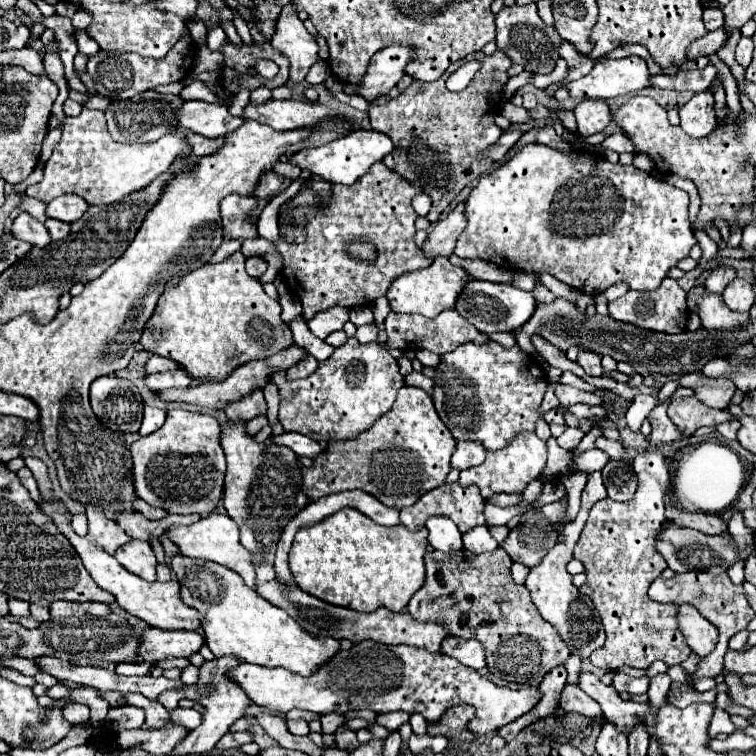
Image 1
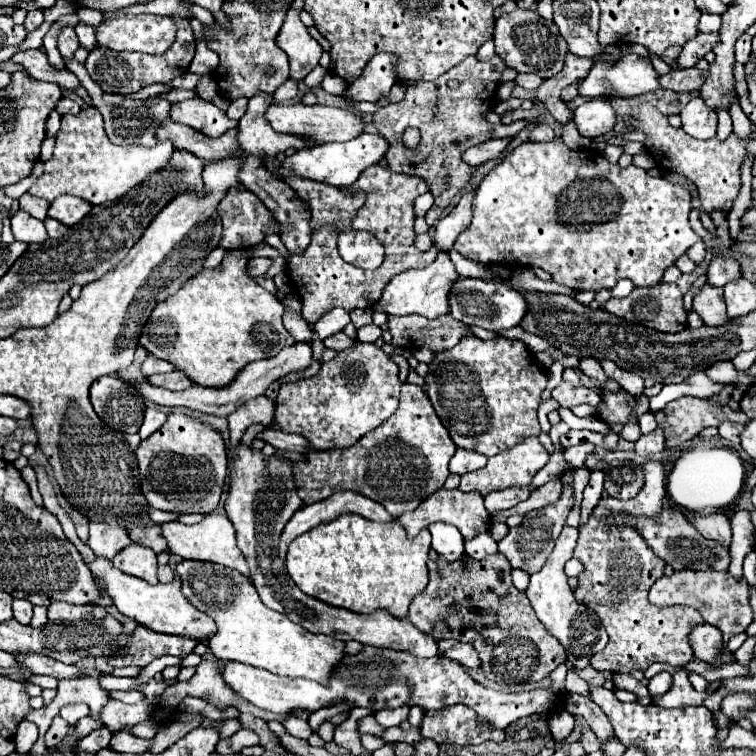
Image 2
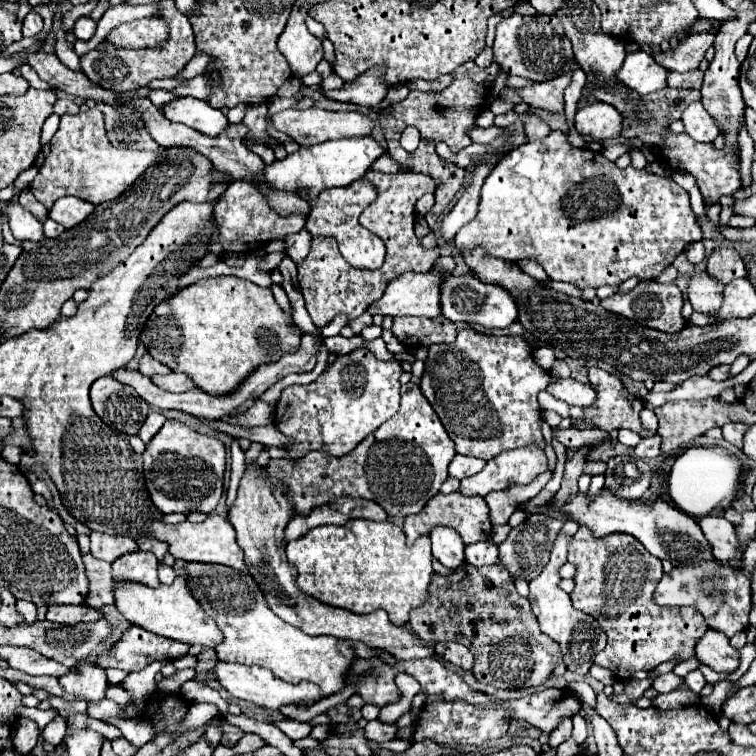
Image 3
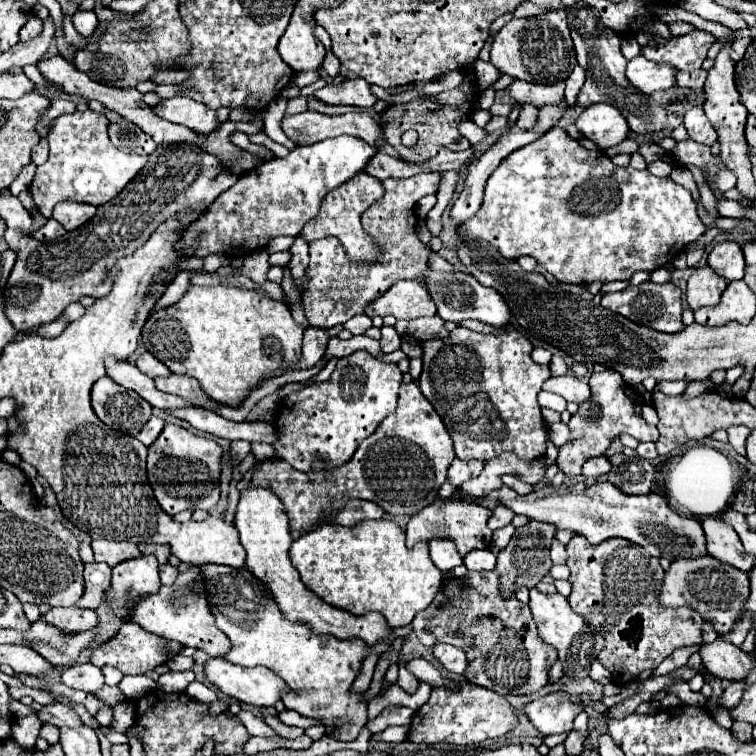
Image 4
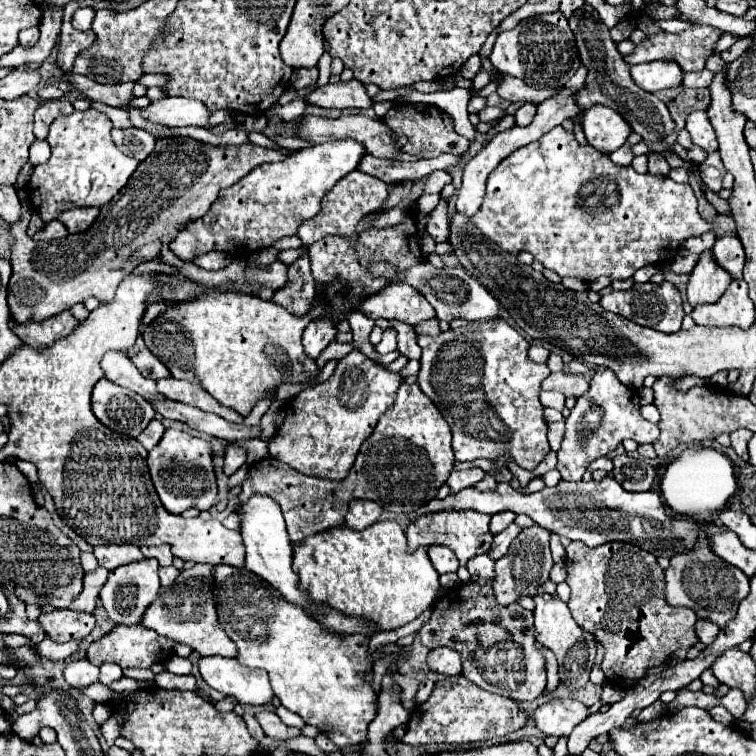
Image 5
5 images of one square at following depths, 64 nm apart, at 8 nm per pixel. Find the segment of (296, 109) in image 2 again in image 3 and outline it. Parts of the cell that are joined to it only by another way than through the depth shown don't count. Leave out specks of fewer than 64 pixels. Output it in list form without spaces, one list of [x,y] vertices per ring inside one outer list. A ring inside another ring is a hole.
[[[308,108],[308,110],[282,110],[272,118],[274,126],[288,134],[294,142],[300,146],[312,146],[326,140],[338,140],[338,138],[352,138],[352,136],[368,136],[374,130],[374,122],[360,112],[328,112],[320,108]]]

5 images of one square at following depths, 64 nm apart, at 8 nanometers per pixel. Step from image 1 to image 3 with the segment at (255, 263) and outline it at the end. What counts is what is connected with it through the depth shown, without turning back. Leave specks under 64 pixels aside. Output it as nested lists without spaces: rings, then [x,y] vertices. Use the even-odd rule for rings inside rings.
[[[274,252],[274,254],[266,254],[264,258],[262,258],[262,262],[260,262],[260,268],[262,270],[274,270],[274,268],[278,268],[280,266],[280,262],[282,262],[282,258],[286,258],[286,254],[284,252]]]

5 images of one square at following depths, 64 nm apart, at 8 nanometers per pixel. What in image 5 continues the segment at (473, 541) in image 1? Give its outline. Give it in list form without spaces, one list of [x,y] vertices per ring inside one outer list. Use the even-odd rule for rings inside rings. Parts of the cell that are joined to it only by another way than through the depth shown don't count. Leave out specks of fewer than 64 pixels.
[[[488,554],[474,556],[468,562],[468,572],[470,572],[472,580],[478,582],[478,584],[488,584],[488,582],[494,582],[494,578],[496,578],[496,574],[494,574],[494,560]]]

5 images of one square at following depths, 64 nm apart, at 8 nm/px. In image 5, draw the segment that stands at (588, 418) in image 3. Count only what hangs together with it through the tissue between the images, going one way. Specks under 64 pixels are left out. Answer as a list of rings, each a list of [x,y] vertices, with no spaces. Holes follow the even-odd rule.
[[[612,370],[596,372],[596,376],[590,382],[590,390],[578,398],[576,406],[570,410],[570,416],[566,418],[566,432],[562,438],[562,448],[558,450],[558,466],[556,466],[556,470],[562,474],[562,480],[580,480],[590,462],[594,462],[596,458],[608,456],[608,452],[616,450],[626,438],[632,438],[640,444],[654,442],[658,438],[658,434],[660,434],[658,426],[652,422],[646,422],[640,416],[641,405],[639,398],[635,396],[637,395],[632,391],[632,388],[620,384],[616,374],[612,374]],[[594,406],[602,410],[600,428],[594,432],[588,432],[586,440],[580,440],[578,424],[582,422],[582,416]]]

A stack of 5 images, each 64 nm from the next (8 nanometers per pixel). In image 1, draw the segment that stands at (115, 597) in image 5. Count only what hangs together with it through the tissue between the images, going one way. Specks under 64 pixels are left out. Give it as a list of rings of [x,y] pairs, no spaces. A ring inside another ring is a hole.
[[[130,540],[128,544],[120,546],[116,550],[116,560],[132,574],[138,574],[140,578],[154,582],[156,580],[156,556],[152,552],[152,546],[148,542]]]

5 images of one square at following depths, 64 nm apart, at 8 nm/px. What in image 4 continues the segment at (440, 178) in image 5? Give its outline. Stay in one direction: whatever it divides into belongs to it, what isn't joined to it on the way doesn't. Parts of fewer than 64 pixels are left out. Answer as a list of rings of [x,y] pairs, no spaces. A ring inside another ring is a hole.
[[[438,172],[416,174],[412,178],[390,178],[382,182],[386,194],[378,200],[368,212],[362,216],[362,228],[376,240],[380,246],[380,256],[372,264],[354,262],[342,248],[336,237],[325,237],[310,242],[310,266],[308,266],[308,288],[302,294],[304,314],[312,326],[334,328],[338,324],[346,324],[352,316],[362,314],[366,304],[374,302],[382,296],[394,282],[414,278],[422,270],[428,268],[430,248],[426,248],[416,236],[416,216],[414,206],[426,194],[436,194],[440,184]]]

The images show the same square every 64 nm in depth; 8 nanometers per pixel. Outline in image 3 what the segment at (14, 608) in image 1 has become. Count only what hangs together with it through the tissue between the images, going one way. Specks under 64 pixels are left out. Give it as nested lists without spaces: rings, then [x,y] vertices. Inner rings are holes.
[[[18,600],[18,602],[16,602],[16,606],[18,606],[18,612],[20,612],[20,614],[26,618],[26,624],[36,622],[36,606],[34,606],[32,602]]]

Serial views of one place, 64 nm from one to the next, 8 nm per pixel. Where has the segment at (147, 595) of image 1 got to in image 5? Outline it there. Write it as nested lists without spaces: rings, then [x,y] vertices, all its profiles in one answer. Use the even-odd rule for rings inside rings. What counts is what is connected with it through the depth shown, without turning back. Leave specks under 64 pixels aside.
[[[196,564],[192,568],[186,568],[178,574],[178,580],[170,586],[170,588],[162,588],[158,598],[148,606],[148,610],[144,612],[142,624],[146,628],[152,628],[154,632],[158,632],[160,636],[166,636],[170,640],[182,642],[186,646],[190,646],[194,652],[198,652],[200,656],[236,656],[236,644],[226,636],[226,632],[220,628],[218,624],[218,614],[216,614],[216,604],[214,604],[214,594],[212,594],[212,564]]]

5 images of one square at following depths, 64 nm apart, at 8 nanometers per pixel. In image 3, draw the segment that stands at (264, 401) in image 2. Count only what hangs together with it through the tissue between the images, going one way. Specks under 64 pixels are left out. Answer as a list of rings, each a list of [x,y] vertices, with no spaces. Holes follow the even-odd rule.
[[[256,400],[254,406],[246,412],[246,416],[234,416],[230,418],[232,424],[240,424],[240,426],[266,426],[266,424],[272,424],[272,416],[274,416],[274,408],[268,406],[266,402],[262,400]],[[234,440],[232,442],[232,478],[230,478],[230,486],[228,486],[228,492],[226,492],[226,496],[228,496],[228,500],[226,500],[228,508],[236,500],[236,490],[238,490],[238,484],[240,484],[242,476],[244,476],[244,452],[240,450],[238,442]]]

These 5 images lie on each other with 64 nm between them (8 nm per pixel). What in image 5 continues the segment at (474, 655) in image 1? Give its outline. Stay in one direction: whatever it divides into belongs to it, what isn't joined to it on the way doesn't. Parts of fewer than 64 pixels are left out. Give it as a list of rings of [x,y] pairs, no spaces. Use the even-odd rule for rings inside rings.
[[[436,648],[430,650],[428,654],[428,668],[432,672],[438,674],[448,674],[448,676],[456,676],[462,672],[462,662],[460,662],[460,654],[452,648]]]

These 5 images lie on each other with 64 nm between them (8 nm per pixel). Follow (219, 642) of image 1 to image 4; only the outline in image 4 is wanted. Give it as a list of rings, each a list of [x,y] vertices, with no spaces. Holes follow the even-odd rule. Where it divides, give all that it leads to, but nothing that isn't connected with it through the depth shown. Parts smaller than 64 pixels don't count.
[[[206,564],[206,566],[202,566],[202,572],[204,572],[204,578],[208,580],[206,582],[208,602],[210,602],[214,618],[216,618],[216,626],[220,630],[224,630],[232,642],[232,650],[226,654],[226,660],[240,664],[240,666],[270,668],[276,676],[280,676],[280,680],[284,680],[294,690],[294,696],[282,696],[282,702],[288,710],[294,710],[306,718],[320,720],[326,726],[326,734],[336,740],[342,740],[342,742],[356,740],[360,730],[368,722],[368,712],[366,712],[368,702],[362,698],[362,694],[356,694],[350,690],[362,670],[366,644],[360,638],[340,640],[340,638],[328,636],[328,634],[316,636],[310,632],[310,628],[306,624],[290,622],[280,612],[278,604],[272,600],[272,594],[268,592],[268,588],[264,588],[264,584],[260,584],[260,580],[256,580],[256,576],[252,576],[252,572],[248,572],[246,568],[238,570],[232,566]]]

